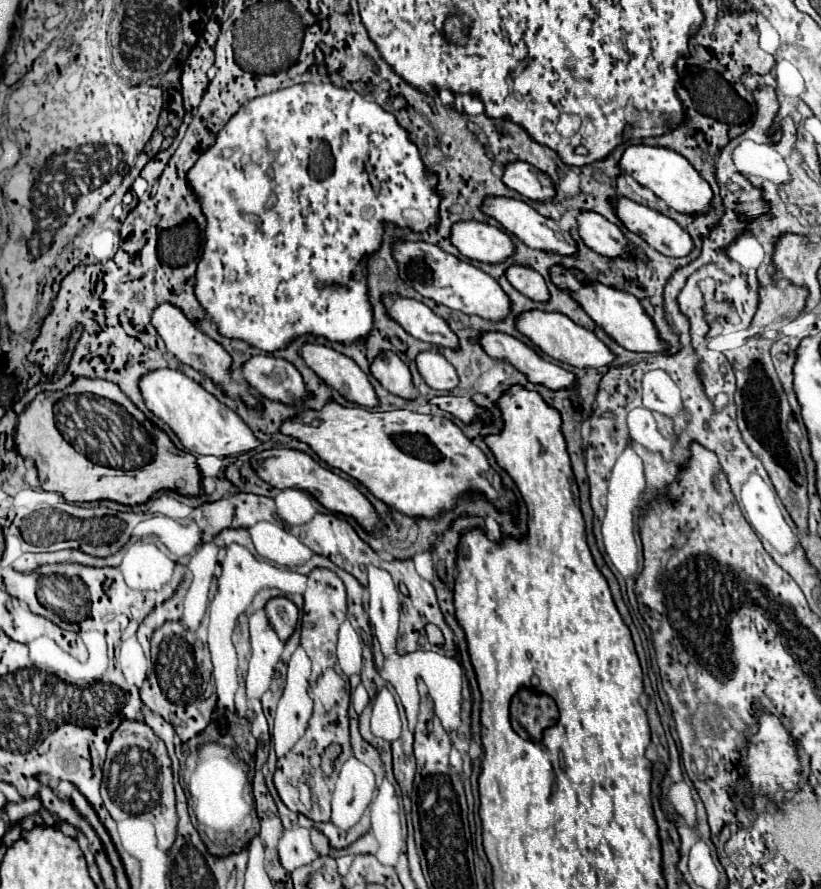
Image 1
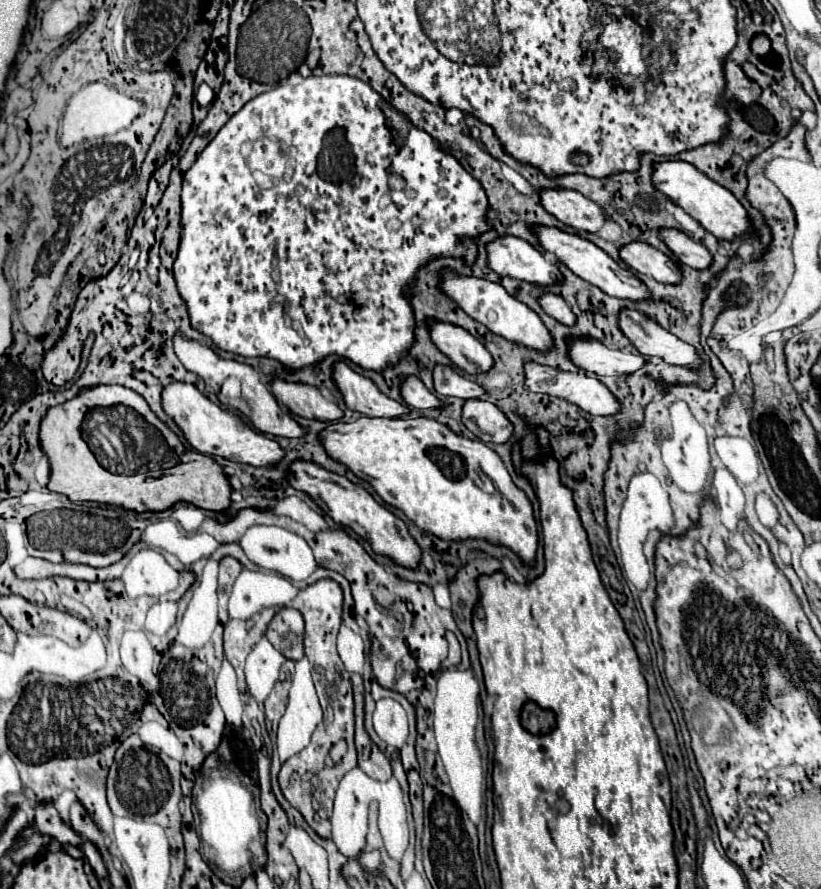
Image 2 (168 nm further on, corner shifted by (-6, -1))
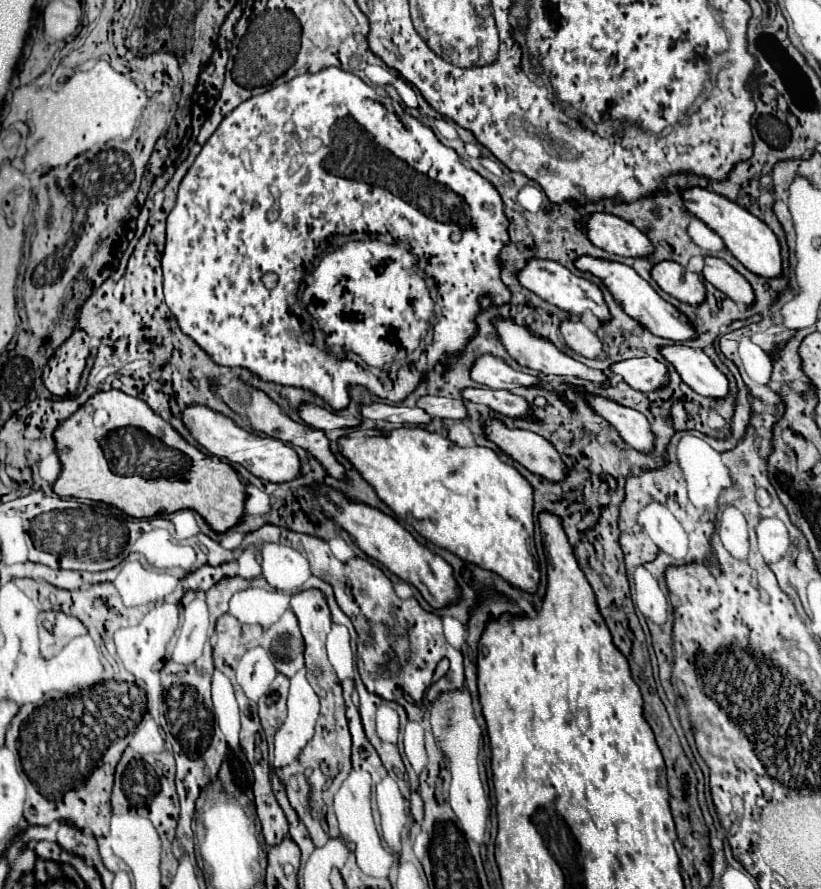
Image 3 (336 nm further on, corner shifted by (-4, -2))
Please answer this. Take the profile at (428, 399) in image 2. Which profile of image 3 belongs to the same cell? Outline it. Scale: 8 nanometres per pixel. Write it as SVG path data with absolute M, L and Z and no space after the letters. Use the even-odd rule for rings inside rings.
M424 396L424 398L418 400L418 408L426 410L432 418L450 418L450 420L464 420L464 418L468 418L464 400Z

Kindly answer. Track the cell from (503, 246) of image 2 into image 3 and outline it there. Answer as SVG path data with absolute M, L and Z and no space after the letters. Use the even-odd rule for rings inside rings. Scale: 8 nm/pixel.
M530 260L524 266L524 270L518 274L518 280L520 280L520 284L524 288L532 290L534 294L538 294L546 302L558 306L560 310L568 312L570 316L578 316L580 318L584 312L592 312L598 318L600 324L608 324L612 320L612 314L610 314L610 310L608 310L608 306L604 302L602 290L594 282L572 274L568 268L560 266L558 262L552 262L552 260Z

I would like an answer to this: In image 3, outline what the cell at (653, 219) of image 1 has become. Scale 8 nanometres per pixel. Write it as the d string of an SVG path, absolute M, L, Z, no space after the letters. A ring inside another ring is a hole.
M708 256L702 276L734 302L740 302L746 306L754 304L754 290L748 284L748 280L742 274L738 274L732 266L728 266L724 260Z

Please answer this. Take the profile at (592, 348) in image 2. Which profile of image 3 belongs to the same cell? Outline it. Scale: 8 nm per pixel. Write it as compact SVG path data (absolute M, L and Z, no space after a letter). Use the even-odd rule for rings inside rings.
M632 358L612 366L614 374L620 374L624 382L640 392L654 392L668 384L668 368L666 364L658 362L656 358Z

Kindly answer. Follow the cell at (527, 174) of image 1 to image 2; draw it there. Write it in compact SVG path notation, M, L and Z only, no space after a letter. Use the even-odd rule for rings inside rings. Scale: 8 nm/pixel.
M544 187L538 191L538 195L542 207L548 213L552 213L562 223L574 227L576 231L596 233L606 221L604 211L578 191L562 189L562 187L554 187L554 189Z

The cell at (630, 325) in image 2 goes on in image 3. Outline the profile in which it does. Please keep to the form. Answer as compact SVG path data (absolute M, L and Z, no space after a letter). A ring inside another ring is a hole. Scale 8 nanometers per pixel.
M672 344L662 348L660 352L694 392L716 400L726 398L728 378L714 366L704 350L690 348L686 344Z

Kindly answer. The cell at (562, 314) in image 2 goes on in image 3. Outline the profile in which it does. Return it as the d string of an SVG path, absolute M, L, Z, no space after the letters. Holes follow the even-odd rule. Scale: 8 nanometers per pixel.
M566 320L560 326L564 342L582 358L600 358L604 354L602 342L580 320Z

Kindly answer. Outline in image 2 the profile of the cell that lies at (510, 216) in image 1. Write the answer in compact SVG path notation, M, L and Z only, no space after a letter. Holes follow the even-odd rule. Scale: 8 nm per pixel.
M534 225L530 229L534 231L534 235L540 241L540 245L542 245L544 251L556 255L556 259L560 263L564 263L572 273L576 273L584 281L600 287L604 293L608 293L612 297L620 297L620 299L632 299L632 301L638 301L638 299L646 299L648 297L646 285L634 273L630 273L628 269L622 269L612 257L608 257L600 247L596 247L588 239L584 239L584 237L580 237L576 233L568 233L568 231L556 229L556 227Z

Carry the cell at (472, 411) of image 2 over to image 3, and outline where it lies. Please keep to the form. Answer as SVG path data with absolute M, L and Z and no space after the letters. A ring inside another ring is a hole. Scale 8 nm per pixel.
M488 420L486 436L496 442L512 460L520 462L536 476L550 482L560 482L568 476L568 468L554 446L534 432L518 428L510 430L500 420Z

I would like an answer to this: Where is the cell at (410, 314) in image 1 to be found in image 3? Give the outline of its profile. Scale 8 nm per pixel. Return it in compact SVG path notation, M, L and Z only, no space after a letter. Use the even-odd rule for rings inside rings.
M490 354L476 358L476 362L472 366L472 380L480 382L488 388L494 388L494 390L500 390L500 388L512 390L512 388L518 388L518 386L532 388L540 382L538 376L518 372L518 370L510 368L504 360L490 356Z

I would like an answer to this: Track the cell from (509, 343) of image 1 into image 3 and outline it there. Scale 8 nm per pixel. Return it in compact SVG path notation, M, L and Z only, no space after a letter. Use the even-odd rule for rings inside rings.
M590 396L588 400L590 400L592 408L620 432L620 436L624 438L626 444L630 444L634 450L644 452L644 454L652 452L656 438L652 434L650 422L646 420L644 414L640 414L632 408L620 406L612 400L606 400L606 398Z

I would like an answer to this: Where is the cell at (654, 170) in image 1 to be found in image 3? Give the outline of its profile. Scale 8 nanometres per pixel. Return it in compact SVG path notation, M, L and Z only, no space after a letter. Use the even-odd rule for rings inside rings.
M690 188L686 192L682 192L684 198L684 206L688 208L690 214L694 214L696 218L700 218L708 228L712 228L724 242L726 248L754 274L762 276L762 278L780 278L782 276L782 256L780 256L780 242L776 238L776 234L754 214L750 214L748 210L740 208L736 202L704 190L704 188Z

